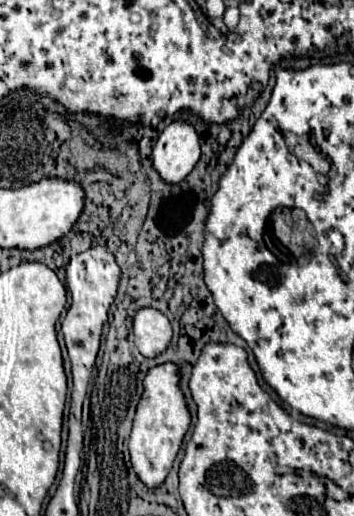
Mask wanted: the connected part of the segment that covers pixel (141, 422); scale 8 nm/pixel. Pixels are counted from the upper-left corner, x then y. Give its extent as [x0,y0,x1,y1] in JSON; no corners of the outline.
[129,362,191,488]

